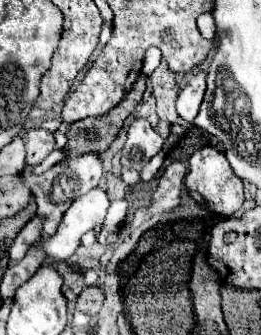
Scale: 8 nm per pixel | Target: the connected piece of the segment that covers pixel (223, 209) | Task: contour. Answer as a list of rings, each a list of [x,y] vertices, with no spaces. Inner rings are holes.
[[[204,147],[200,151],[196,151],[190,157],[190,167],[188,167],[188,175],[186,175],[186,189],[190,193],[190,197],[202,205],[204,209],[230,217],[234,211],[238,211],[244,203],[244,183],[234,175],[234,171],[230,169],[226,155],[222,151],[218,151],[216,147]]]

